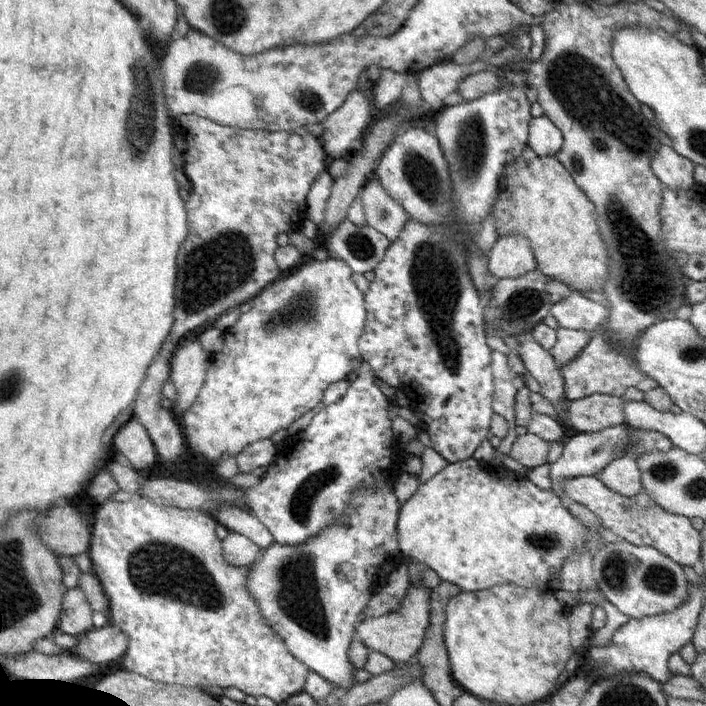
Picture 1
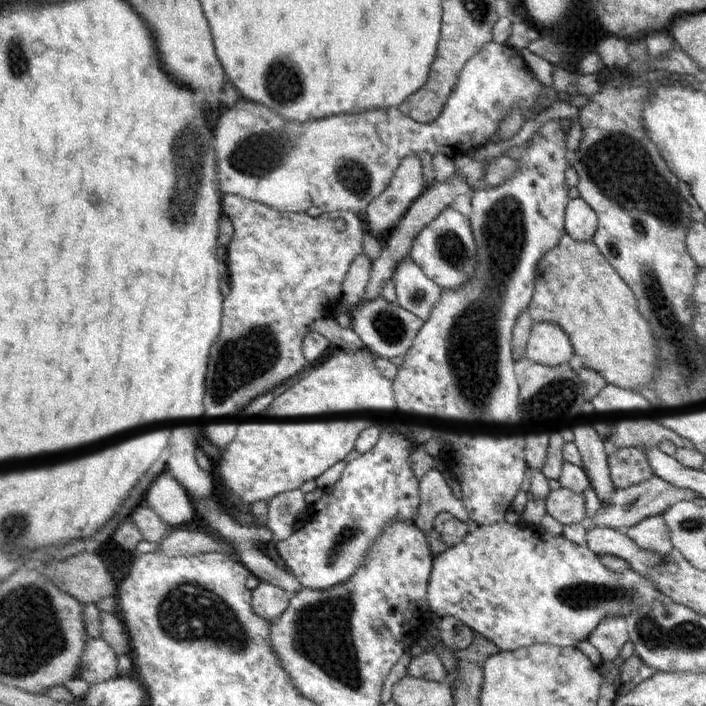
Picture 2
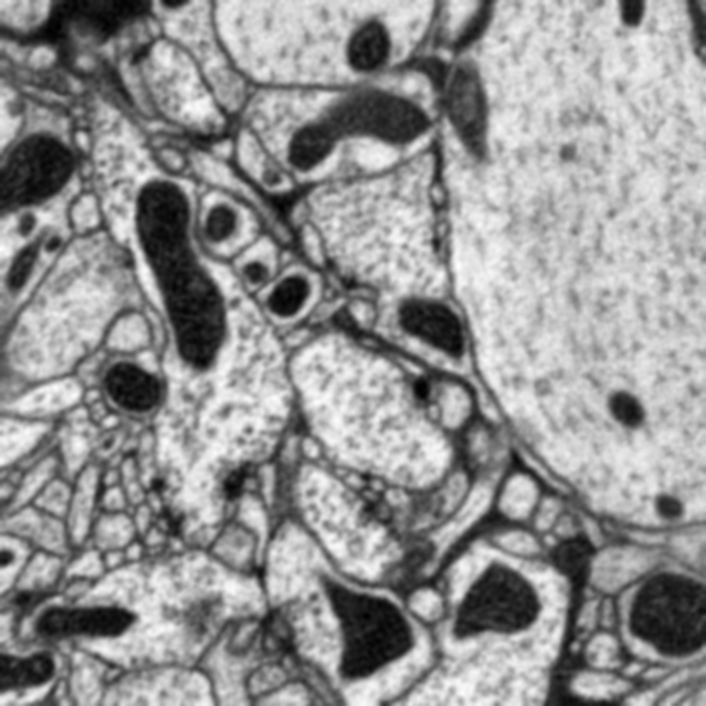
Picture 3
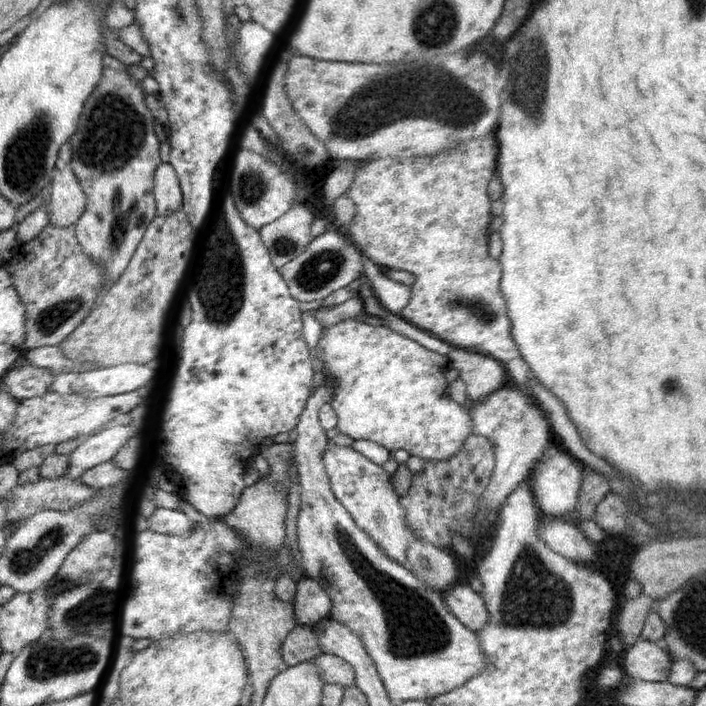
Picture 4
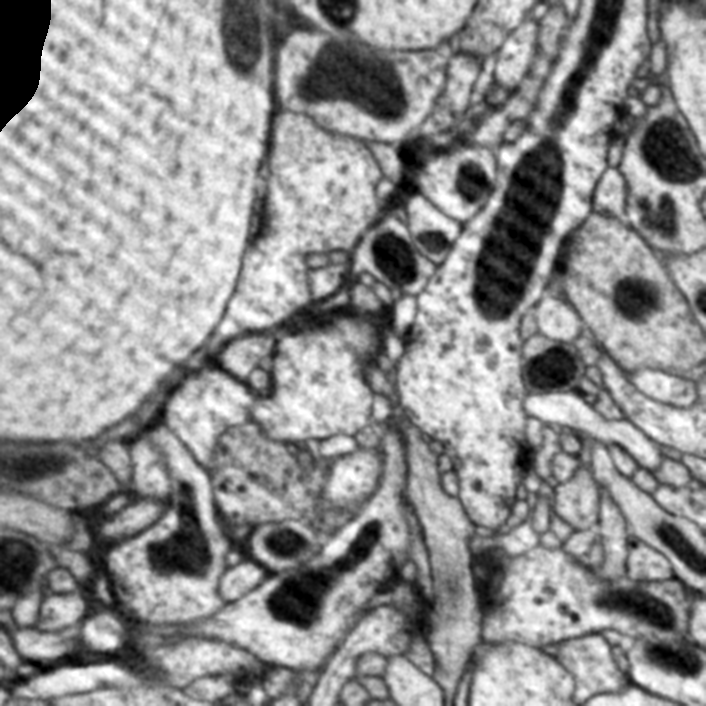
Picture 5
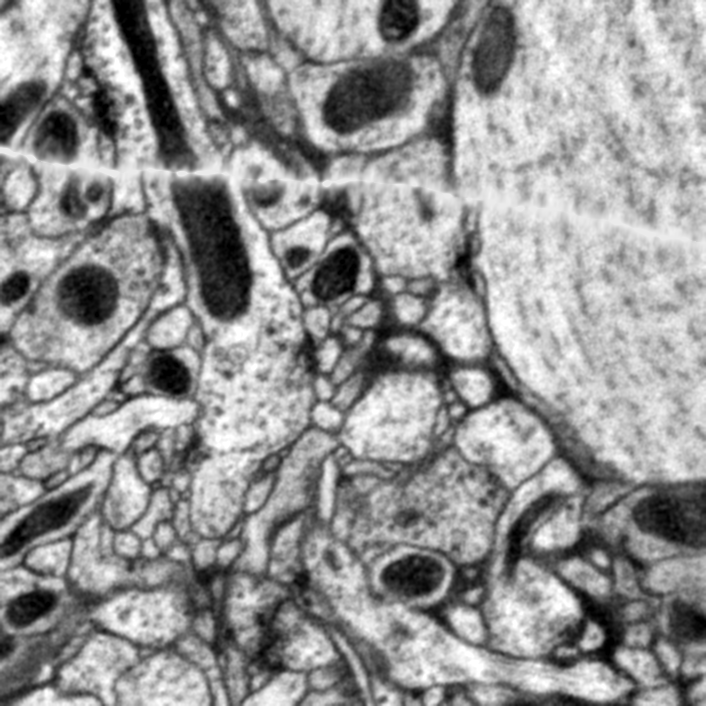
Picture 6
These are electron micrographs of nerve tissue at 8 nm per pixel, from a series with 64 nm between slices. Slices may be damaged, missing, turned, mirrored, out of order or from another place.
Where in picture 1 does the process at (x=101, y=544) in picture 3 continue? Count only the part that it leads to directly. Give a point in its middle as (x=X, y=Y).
(x=529, y=451)

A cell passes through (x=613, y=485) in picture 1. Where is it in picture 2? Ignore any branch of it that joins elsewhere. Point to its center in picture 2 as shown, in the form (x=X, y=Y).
(x=652, y=535)

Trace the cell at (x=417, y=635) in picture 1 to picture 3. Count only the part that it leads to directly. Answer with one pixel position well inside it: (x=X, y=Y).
(x=294, y=698)

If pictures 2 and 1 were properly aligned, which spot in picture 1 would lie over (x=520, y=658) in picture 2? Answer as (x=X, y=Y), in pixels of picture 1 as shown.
(x=486, y=600)

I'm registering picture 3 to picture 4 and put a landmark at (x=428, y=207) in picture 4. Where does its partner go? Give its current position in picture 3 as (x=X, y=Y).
(x=380, y=220)

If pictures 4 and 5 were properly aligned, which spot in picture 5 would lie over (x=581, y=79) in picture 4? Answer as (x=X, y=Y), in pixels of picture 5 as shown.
(x=185, y=45)

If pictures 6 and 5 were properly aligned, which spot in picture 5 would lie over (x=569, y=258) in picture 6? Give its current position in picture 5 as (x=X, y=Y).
(x=163, y=215)

